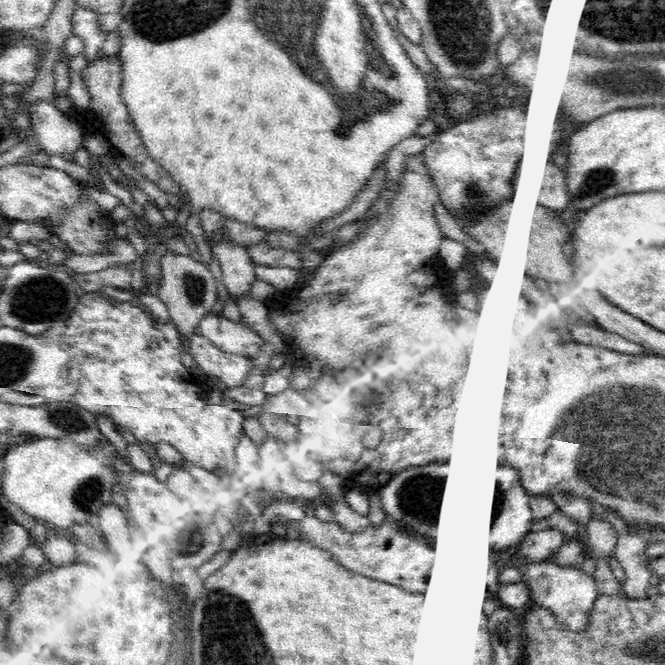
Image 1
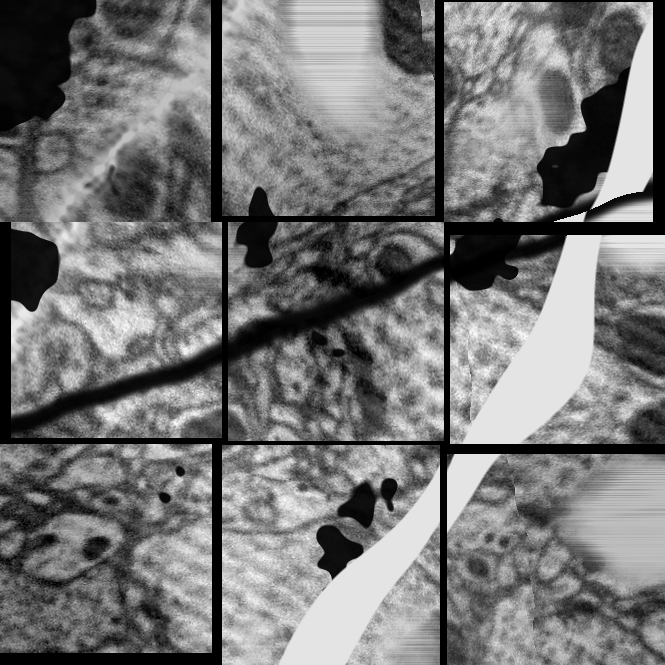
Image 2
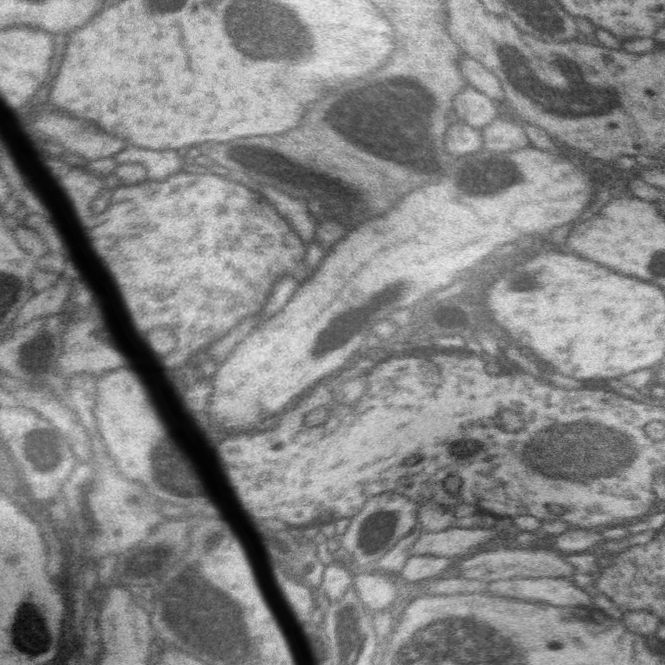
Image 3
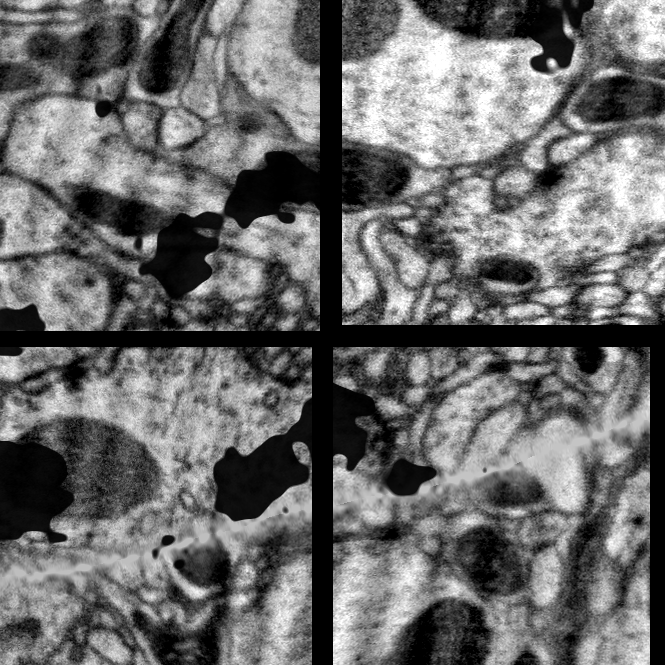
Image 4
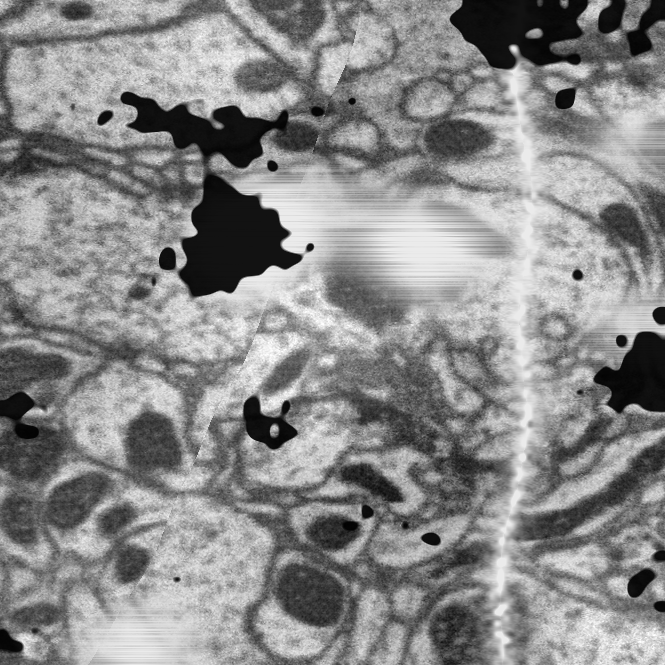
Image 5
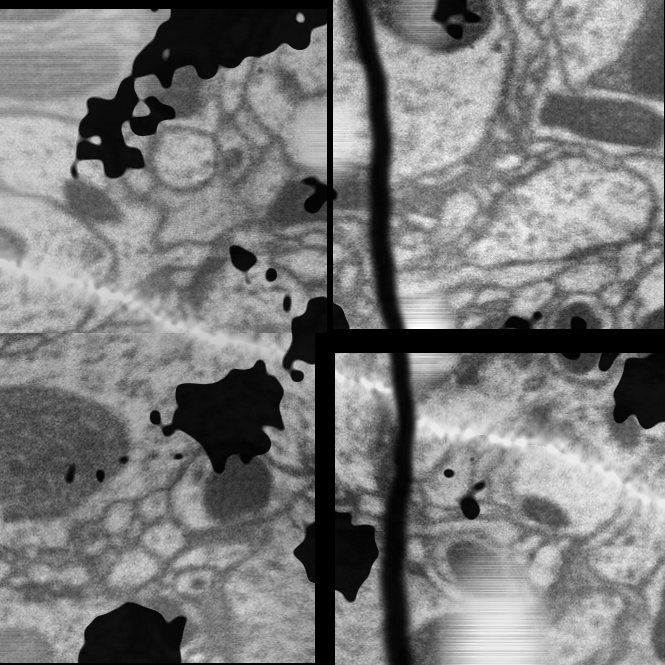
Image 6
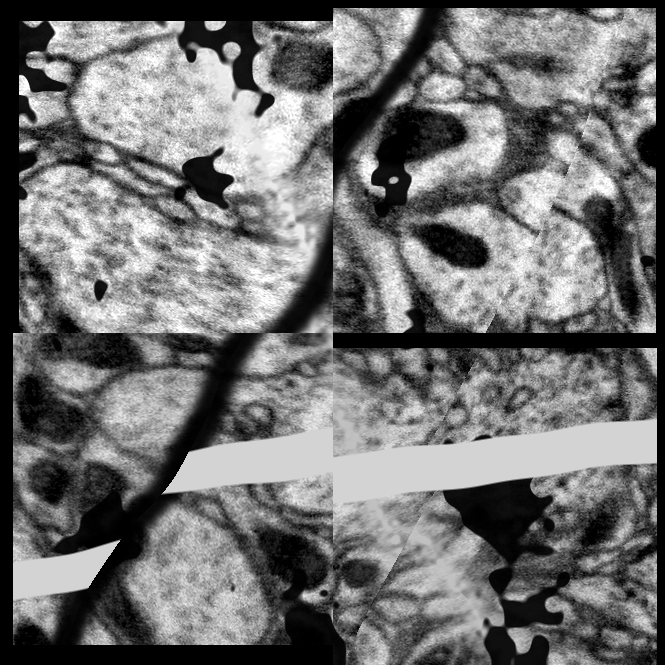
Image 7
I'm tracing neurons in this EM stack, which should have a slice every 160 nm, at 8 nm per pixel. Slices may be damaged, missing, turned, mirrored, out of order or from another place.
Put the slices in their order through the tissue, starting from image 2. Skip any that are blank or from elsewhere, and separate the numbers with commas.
2, 1, 6, 4, 3, 7, 5

